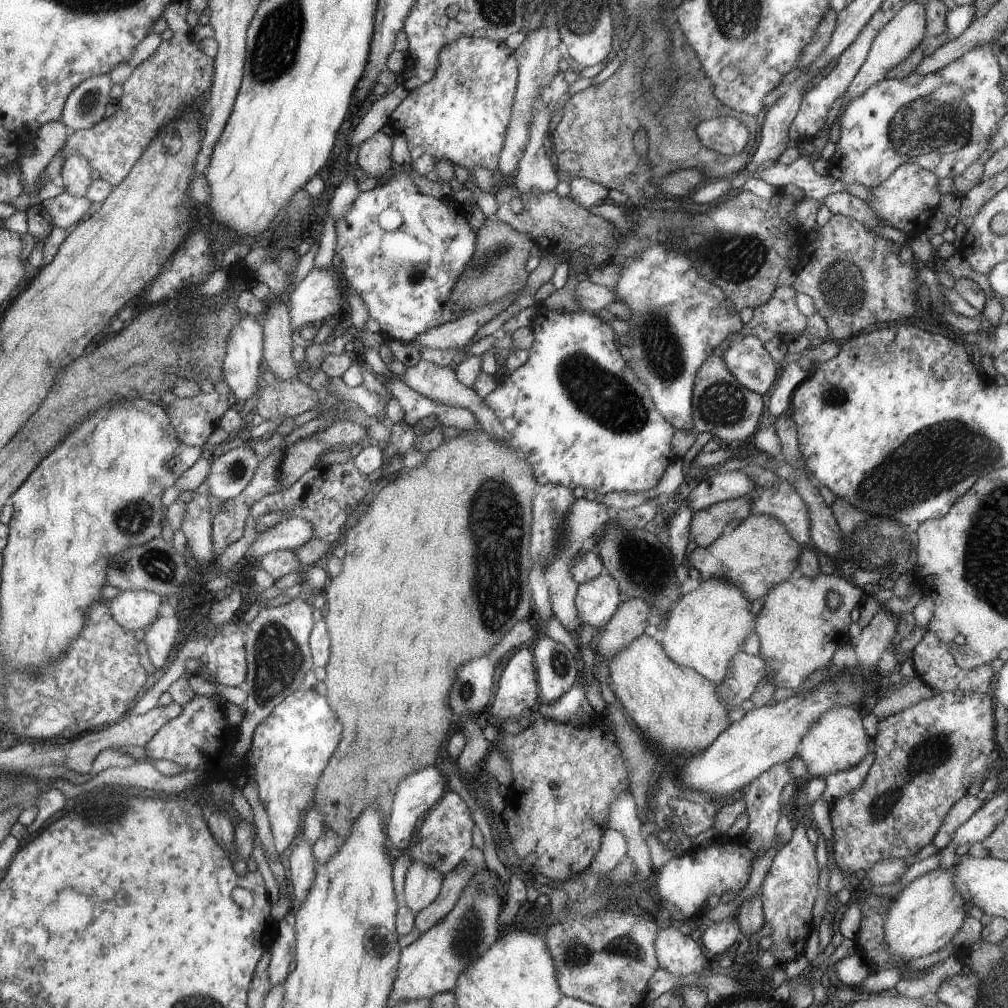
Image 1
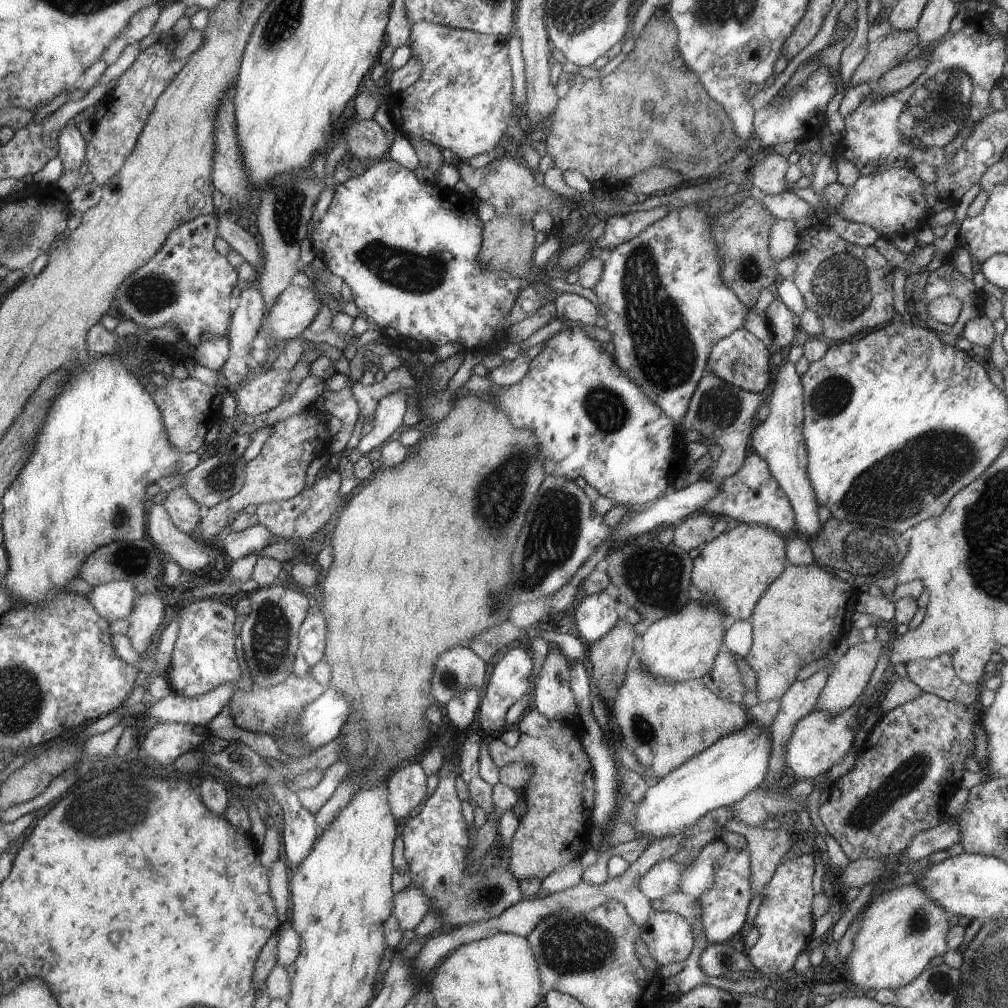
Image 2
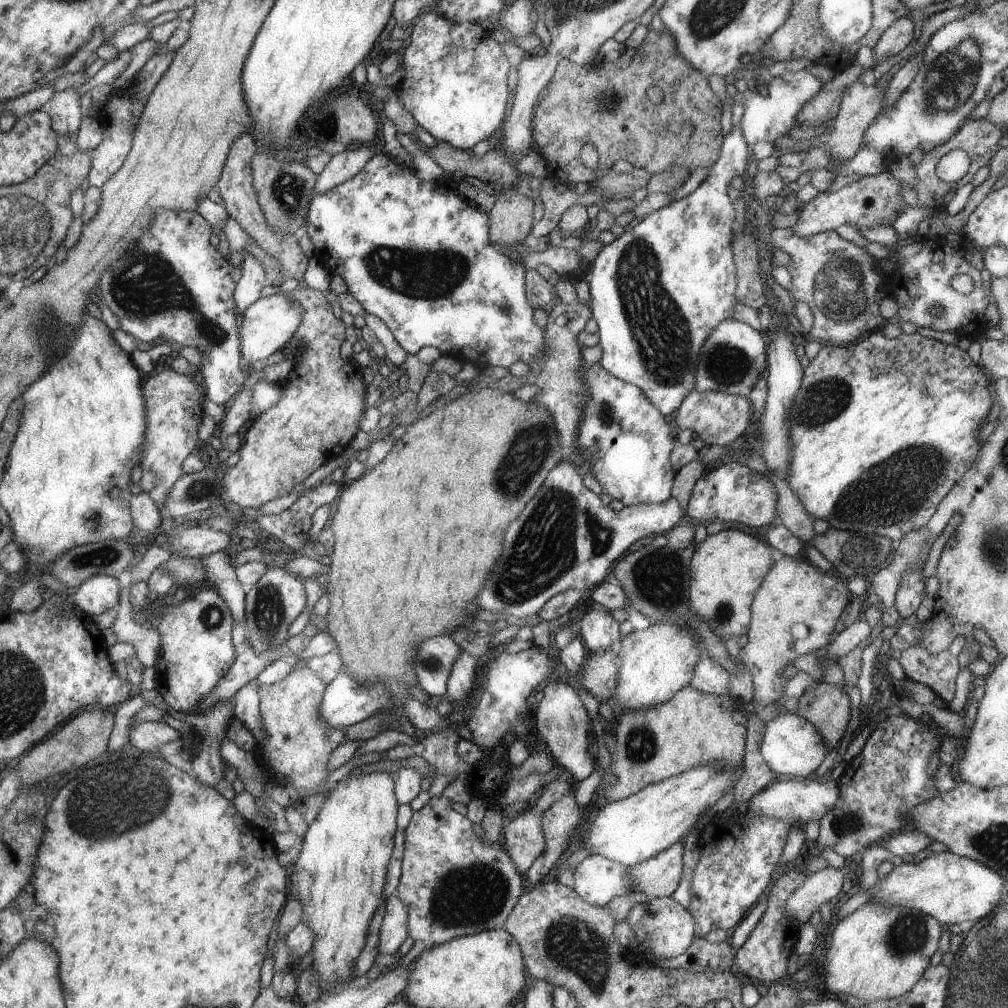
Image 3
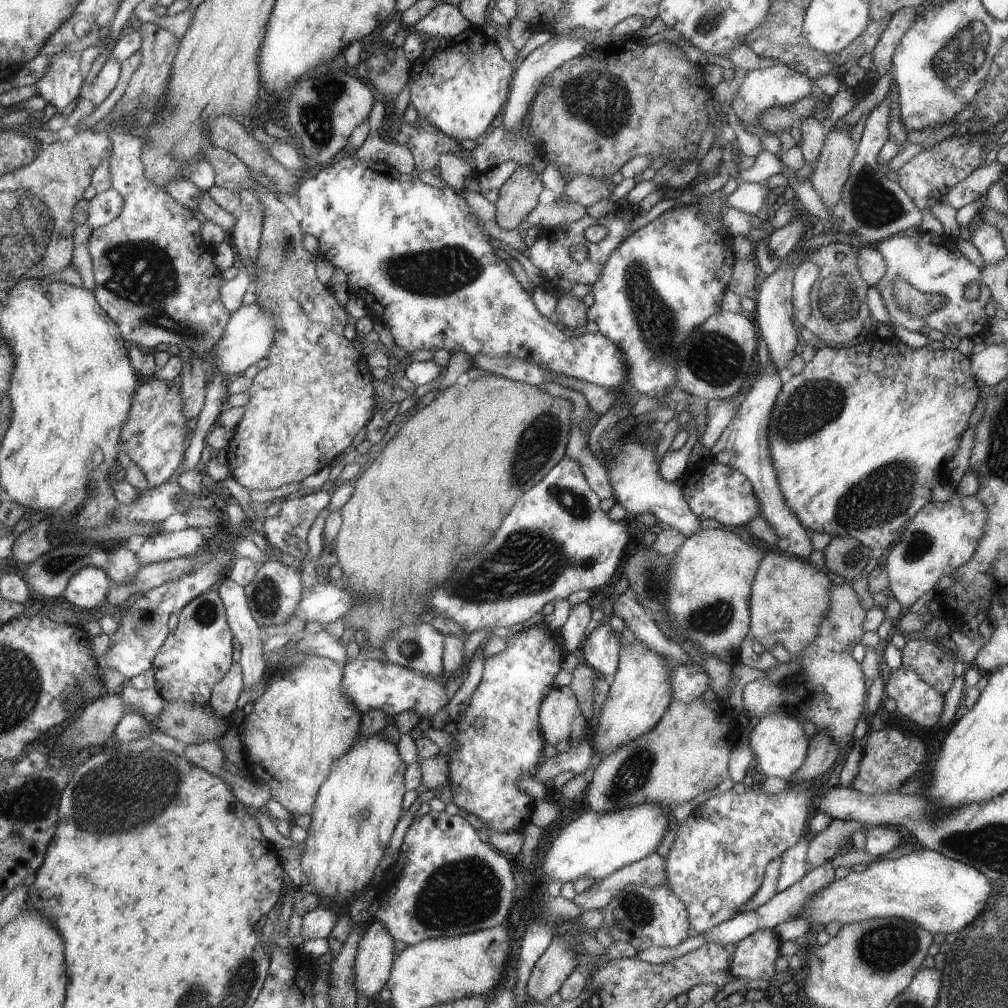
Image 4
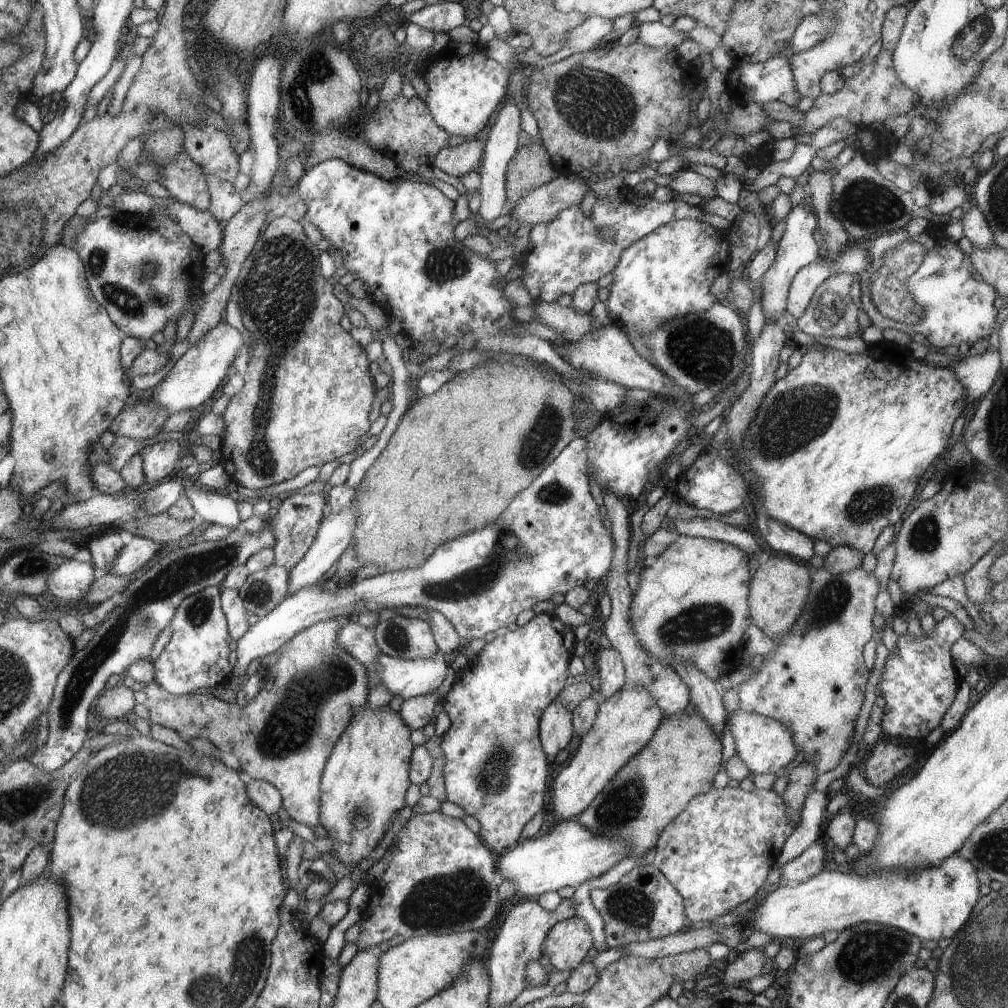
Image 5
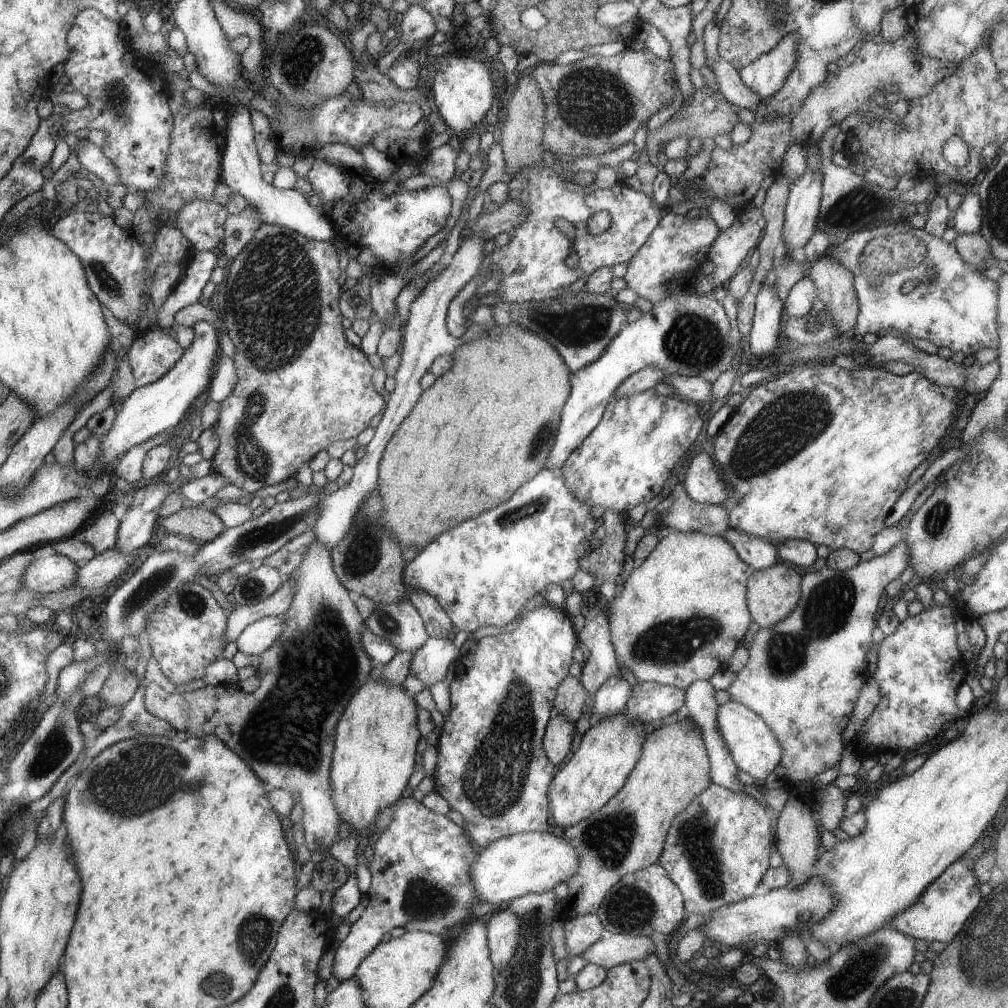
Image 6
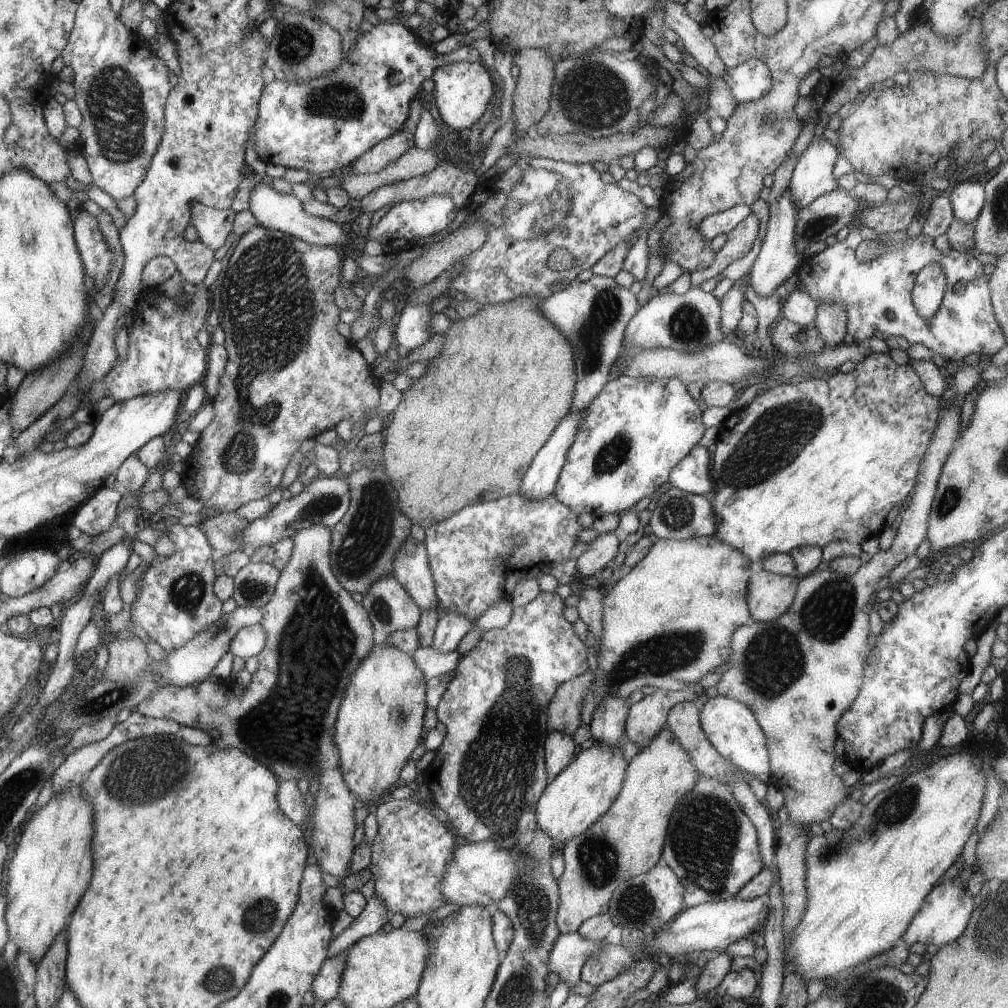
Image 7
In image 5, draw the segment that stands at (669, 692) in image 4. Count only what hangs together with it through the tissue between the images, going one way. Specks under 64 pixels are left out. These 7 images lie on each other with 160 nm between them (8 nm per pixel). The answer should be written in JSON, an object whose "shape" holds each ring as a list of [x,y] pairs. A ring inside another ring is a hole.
{"shape":[[[634,685],[619,690],[607,699],[600,699],[594,724],[582,737],[570,764],[562,769],[551,788],[551,809],[563,820],[576,818],[602,792],[605,784],[618,774],[629,760],[634,758],[657,732],[664,722],[665,712],[646,687]]]}

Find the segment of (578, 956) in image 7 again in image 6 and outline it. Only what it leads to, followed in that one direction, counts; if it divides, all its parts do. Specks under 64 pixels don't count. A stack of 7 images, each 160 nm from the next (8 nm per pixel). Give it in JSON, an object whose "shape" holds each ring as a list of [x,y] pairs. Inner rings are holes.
{"shape":[[[612,934],[600,939],[582,954],[588,962],[609,969],[632,961],[644,961],[655,953],[656,944],[652,937],[627,934]]]}

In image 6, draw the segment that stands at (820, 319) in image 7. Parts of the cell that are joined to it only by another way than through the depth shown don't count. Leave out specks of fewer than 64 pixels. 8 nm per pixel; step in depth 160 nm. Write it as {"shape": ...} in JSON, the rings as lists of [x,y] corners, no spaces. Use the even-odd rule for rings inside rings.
{"shape":[[[830,245],[828,247],[828,249],[826,250],[826,253],[824,254],[823,257],[820,257],[817,261],[812,262],[812,269],[810,270],[810,278],[814,281],[815,287],[817,288],[818,294],[827,306],[827,308],[829,309],[829,311],[831,312],[831,315],[833,316],[833,321],[834,324],[838,325],[838,328],[841,329],[841,332],[848,332],[848,330],[854,330],[857,326],[857,316],[859,315],[859,302],[857,299],[857,292],[854,288],[853,282],[854,282],[854,275],[853,272],[850,272],[850,270],[848,270],[838,259],[835,259],[830,253],[828,253],[828,250],[830,250],[830,248],[832,248],[832,246],[837,246],[837,245]]]}

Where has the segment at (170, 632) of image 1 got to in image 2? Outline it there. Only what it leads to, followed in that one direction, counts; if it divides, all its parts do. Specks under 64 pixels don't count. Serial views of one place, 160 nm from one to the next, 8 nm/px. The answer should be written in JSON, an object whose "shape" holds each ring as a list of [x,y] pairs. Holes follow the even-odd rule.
{"shape":[[[142,593],[137,598],[133,611],[127,616],[129,621],[126,636],[130,638],[135,650],[144,655],[148,652],[154,634],[160,630],[166,614],[166,604],[158,595]]]}

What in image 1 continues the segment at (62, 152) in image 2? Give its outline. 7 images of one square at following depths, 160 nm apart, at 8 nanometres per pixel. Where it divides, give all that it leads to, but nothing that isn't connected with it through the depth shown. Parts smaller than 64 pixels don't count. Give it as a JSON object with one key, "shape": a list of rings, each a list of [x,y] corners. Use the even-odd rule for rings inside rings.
{"shape":[[[75,154],[64,161],[58,182],[64,186],[66,193],[84,197],[93,181],[90,177],[92,171],[93,168],[86,158]]]}

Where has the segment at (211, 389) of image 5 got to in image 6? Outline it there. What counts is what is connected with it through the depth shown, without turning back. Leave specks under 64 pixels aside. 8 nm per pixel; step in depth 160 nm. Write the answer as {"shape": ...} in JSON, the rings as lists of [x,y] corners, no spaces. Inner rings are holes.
{"shape":[[[197,321],[194,324],[195,339],[186,350],[181,360],[174,365],[166,375],[153,383],[148,383],[143,387],[138,387],[132,394],[129,394],[116,406],[116,417],[113,426],[102,439],[101,458],[99,467],[105,470],[108,464],[116,463],[120,456],[124,455],[132,447],[144,443],[164,430],[172,430],[174,426],[180,426],[180,420],[190,404],[206,392],[206,388],[211,386],[212,374],[214,374],[214,354],[218,354],[218,332],[214,330],[211,321]]]}

